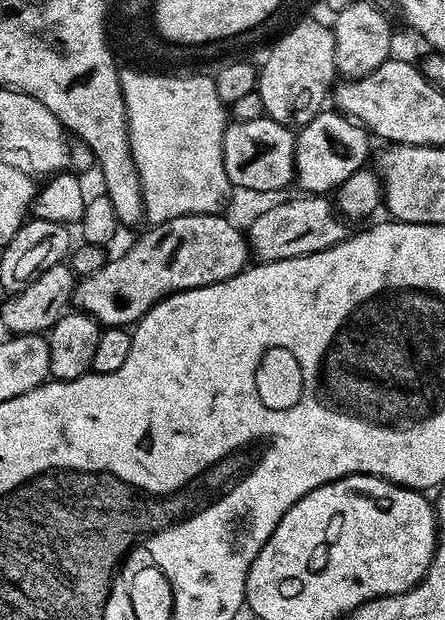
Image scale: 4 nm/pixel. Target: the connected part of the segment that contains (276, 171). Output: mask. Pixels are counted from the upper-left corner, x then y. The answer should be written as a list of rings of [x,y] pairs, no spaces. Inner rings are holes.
[[[263,115],[252,118],[252,122],[234,120],[227,123],[223,130],[223,162],[233,187],[246,192],[278,192],[289,184],[295,183],[294,179],[294,141],[295,133],[287,125],[276,122],[271,116]]]

